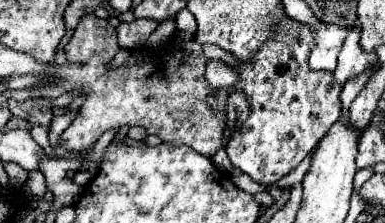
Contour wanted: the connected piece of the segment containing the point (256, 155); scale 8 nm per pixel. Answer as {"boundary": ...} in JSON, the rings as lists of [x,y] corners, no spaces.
{"boundary":[[[287,17],[275,37],[253,57],[253,63],[239,63],[235,69],[241,77],[235,91],[243,91],[249,97],[253,111],[241,131],[231,137],[227,155],[231,163],[255,183],[273,185],[291,173],[341,117],[341,85],[335,81],[333,73],[309,69],[307,53],[311,45],[313,33],[309,27]]]}

